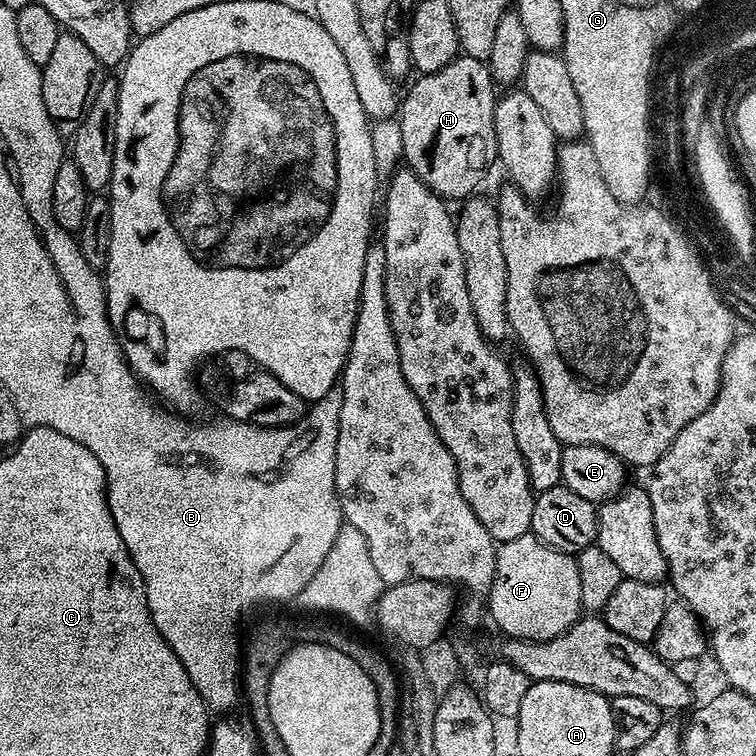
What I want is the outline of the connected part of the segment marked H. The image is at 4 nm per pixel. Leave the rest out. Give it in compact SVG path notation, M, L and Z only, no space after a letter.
M463 54L442 70L415 77L412 89L398 104L402 130L403 163L435 196L445 201L463 201L484 180L488 163L496 156L494 110L498 88L487 63Z

